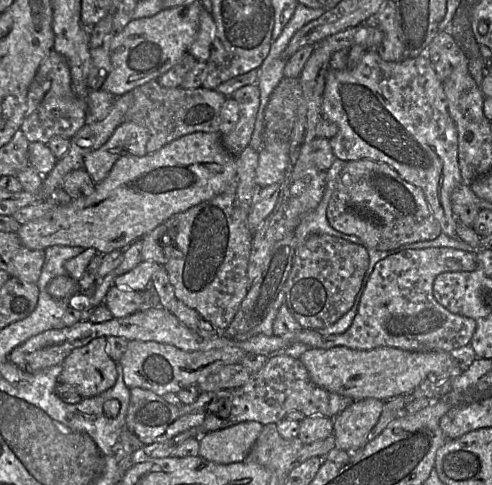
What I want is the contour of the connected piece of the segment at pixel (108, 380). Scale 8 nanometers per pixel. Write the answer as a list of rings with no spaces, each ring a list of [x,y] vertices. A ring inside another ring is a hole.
[[[99,337],[74,349],[62,362],[59,383],[73,387],[80,396],[95,397],[112,388],[118,372],[106,353],[107,339]]]

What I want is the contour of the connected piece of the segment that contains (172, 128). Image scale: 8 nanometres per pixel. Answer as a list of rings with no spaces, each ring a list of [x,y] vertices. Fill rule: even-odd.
[[[151,80],[132,90],[132,103],[123,121],[144,126],[149,131],[147,154],[152,154],[171,141],[194,132],[219,132],[220,111],[227,97],[215,89],[163,87]]]

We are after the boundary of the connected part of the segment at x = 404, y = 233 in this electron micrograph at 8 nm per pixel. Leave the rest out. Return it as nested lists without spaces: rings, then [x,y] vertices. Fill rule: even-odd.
[[[360,159],[347,161],[342,169],[327,207],[327,219],[331,227],[346,235],[358,237],[367,249],[388,251],[402,245],[434,240],[442,232],[422,190],[404,179],[383,162]]]

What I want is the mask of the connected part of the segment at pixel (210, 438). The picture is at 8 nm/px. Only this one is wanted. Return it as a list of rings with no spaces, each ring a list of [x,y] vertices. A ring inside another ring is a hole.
[[[245,421],[202,435],[199,438],[199,456],[217,464],[243,462],[263,426],[257,421]]]

